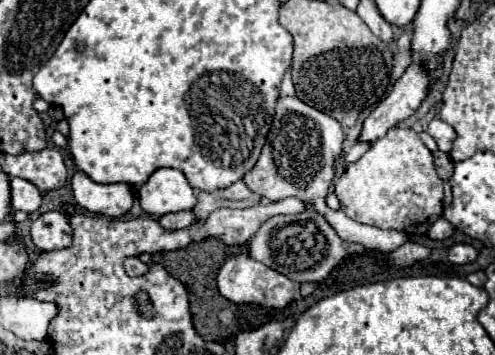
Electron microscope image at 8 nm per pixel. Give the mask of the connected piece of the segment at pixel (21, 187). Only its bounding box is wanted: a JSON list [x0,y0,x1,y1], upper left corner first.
[10,177,42,213]

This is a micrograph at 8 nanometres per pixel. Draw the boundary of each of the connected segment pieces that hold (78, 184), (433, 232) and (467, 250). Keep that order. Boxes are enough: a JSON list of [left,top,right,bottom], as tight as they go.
[[72,171,134,217],[428,217,454,241],[448,243,478,265]]

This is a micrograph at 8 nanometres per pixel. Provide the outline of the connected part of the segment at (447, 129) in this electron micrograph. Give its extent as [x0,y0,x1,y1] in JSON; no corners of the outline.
[428,117,456,153]

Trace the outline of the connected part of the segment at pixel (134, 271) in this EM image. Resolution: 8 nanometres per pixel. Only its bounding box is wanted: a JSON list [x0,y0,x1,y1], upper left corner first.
[124,257,148,277]

